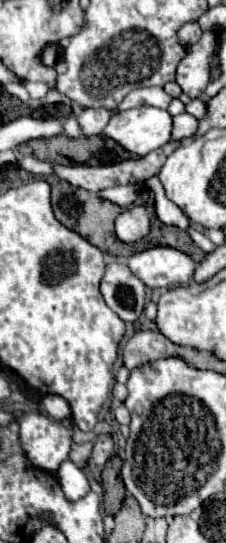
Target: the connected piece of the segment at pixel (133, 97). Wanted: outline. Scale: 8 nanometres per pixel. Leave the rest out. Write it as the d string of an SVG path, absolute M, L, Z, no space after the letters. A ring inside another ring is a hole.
M151 86L151 88L137 88L133 92L129 92L125 96L125 100L119 104L117 110L129 110L129 108L137 108L137 106L155 106L155 108L163 108L167 110L171 102L171 96L165 94L163 88L159 86Z

